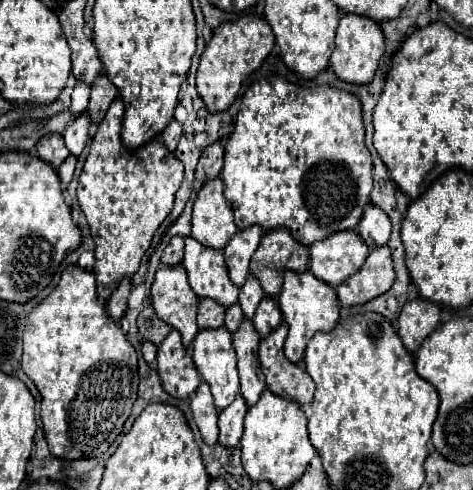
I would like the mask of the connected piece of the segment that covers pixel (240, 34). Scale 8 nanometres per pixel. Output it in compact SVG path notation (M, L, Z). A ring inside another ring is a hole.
M243 16L235 22L223 22L221 26L217 26L211 42L201 54L201 62L197 68L197 90L205 106L211 112L227 110L239 94L241 82L261 66L261 62L273 50L273 44L273 30L269 28L267 20L259 16Z

